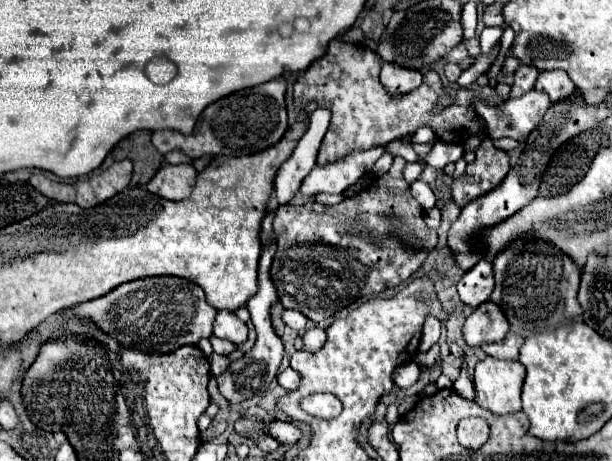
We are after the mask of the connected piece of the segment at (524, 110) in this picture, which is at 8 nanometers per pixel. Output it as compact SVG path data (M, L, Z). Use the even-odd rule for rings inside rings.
M528 90L524 96L506 100L496 108L486 108L484 104L476 104L482 110L482 116L488 124L488 136L492 140L514 138L526 140L526 136L536 128L538 120L542 120L544 112L550 108L550 98L544 92Z

